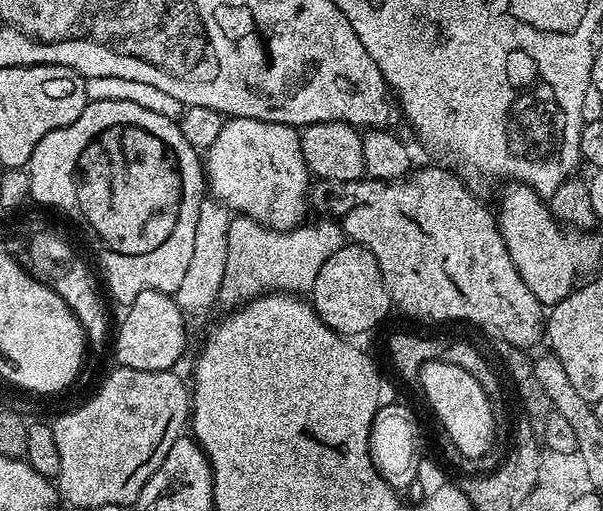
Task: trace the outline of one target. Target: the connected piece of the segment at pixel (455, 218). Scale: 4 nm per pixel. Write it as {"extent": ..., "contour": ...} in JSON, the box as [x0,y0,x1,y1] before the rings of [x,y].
{"extent":[313,166,545,350],"contour":[[[423,166],[420,170],[418,167],[398,182],[382,182],[366,176],[348,182],[319,180],[313,186],[313,202],[331,213],[328,215],[339,223],[352,243],[373,252],[396,311],[411,318],[424,318],[427,322],[447,322],[450,318],[472,322],[485,333],[519,350],[527,350],[539,341],[542,343],[545,307],[529,292],[529,284],[521,280],[492,207],[490,210],[458,173],[447,170],[439,166]]]}

